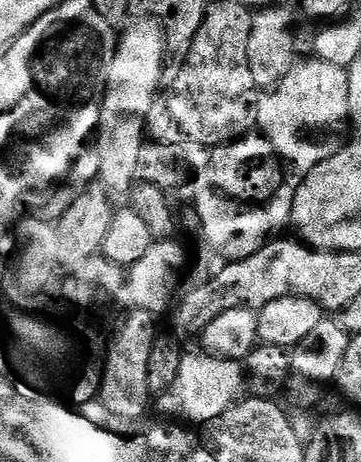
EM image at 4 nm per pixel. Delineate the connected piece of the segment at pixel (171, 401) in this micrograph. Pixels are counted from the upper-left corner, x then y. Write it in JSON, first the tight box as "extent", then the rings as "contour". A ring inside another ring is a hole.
{"extent":[157,350,245,424],"contour":[[[189,350],[183,355],[177,379],[163,394],[158,395],[157,402],[167,416],[183,416],[185,417],[183,419],[192,423],[213,424],[242,397],[242,386],[245,386],[245,370],[240,363],[213,357],[201,350],[197,352]]]}

